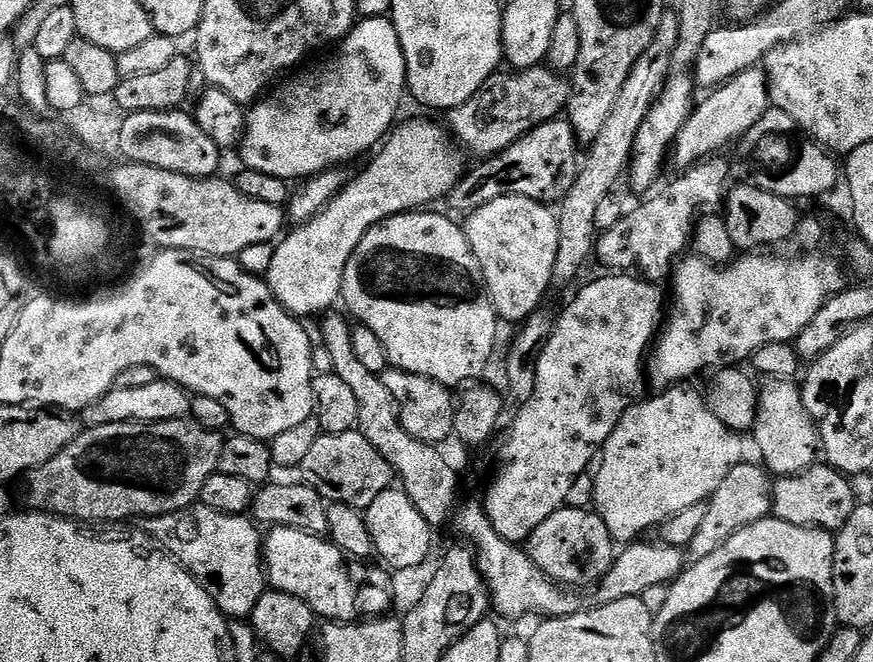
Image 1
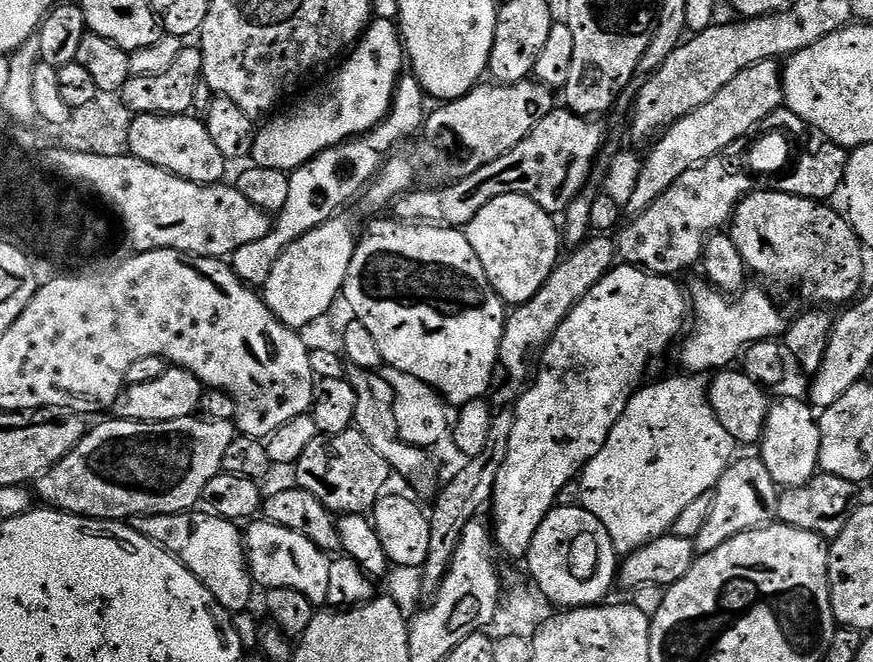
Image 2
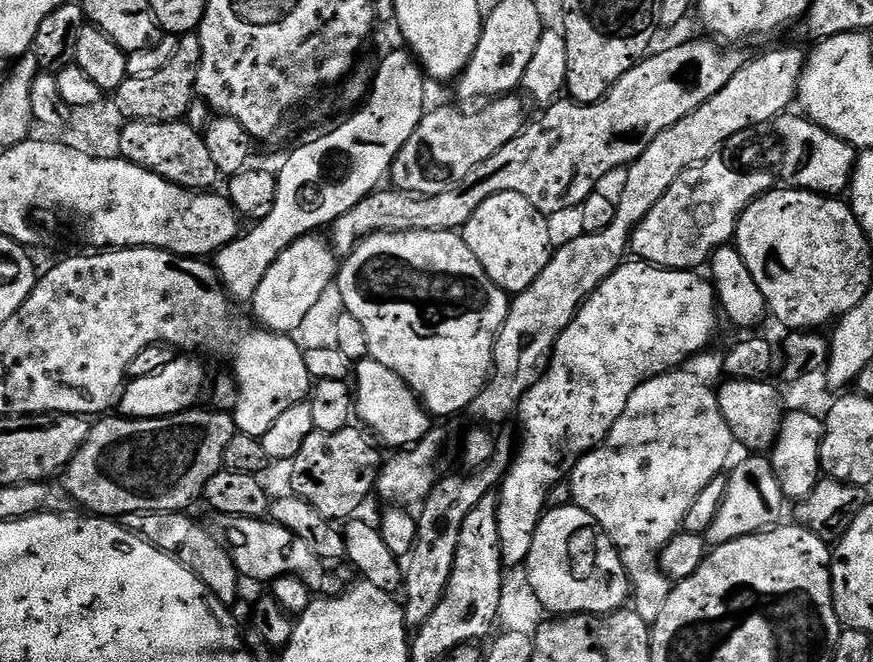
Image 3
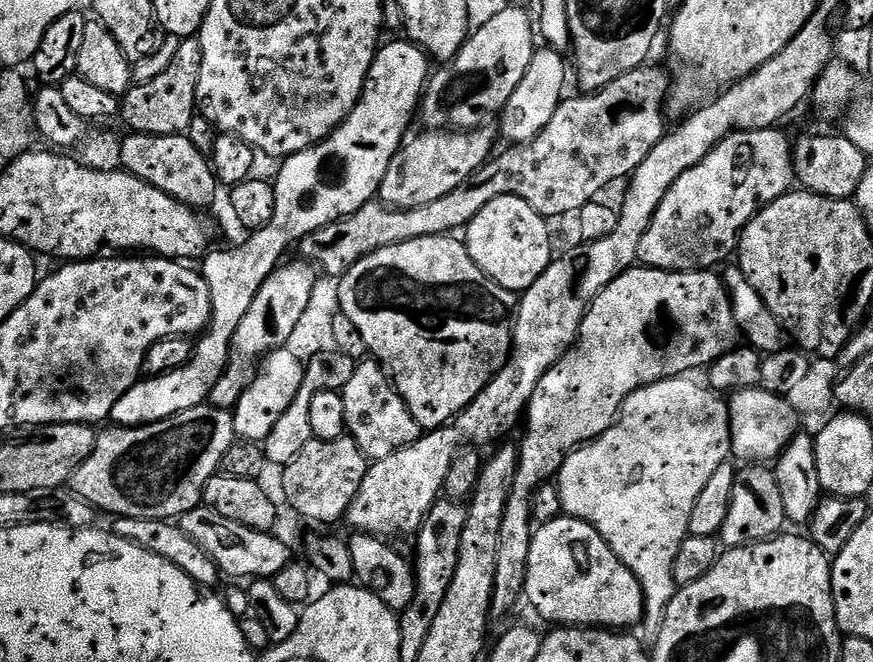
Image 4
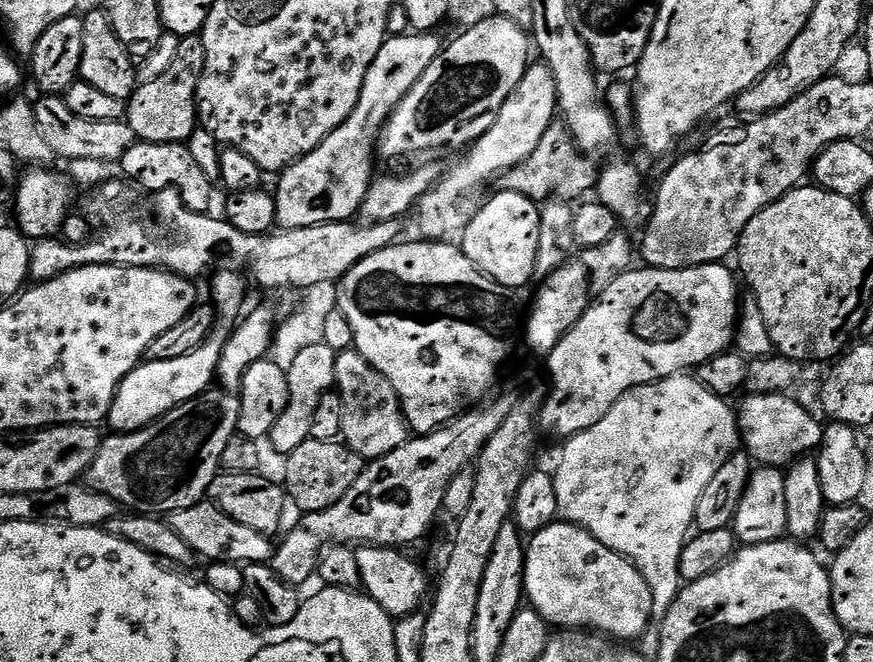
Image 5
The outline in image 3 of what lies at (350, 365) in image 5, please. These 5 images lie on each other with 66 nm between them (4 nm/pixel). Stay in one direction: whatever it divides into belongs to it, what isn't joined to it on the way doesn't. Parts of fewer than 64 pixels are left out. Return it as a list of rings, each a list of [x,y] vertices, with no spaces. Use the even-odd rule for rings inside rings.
[[[365,358],[355,365],[356,384],[354,383],[354,416],[365,429],[369,428],[381,445],[392,450],[407,450],[420,443],[430,431],[430,417],[424,405],[416,398],[415,392],[408,391],[408,384],[394,374],[382,362]]]

